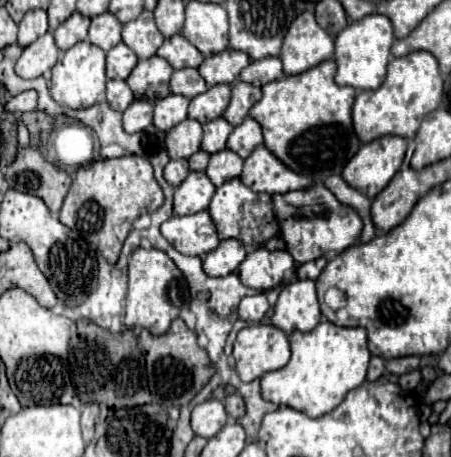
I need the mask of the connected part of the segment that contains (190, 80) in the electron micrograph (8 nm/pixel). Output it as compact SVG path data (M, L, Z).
M195 68L175 70L171 76L171 92L187 98L195 98L197 94L207 92L207 84Z

